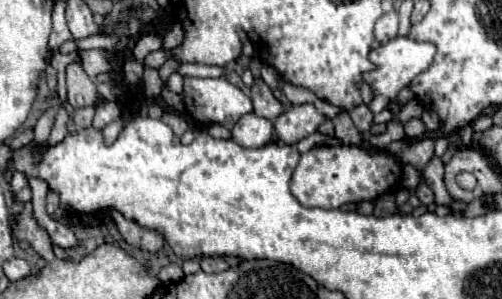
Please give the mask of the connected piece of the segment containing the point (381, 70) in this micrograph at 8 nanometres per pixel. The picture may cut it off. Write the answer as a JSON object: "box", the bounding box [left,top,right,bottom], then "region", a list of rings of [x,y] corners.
{"box":[363,37,435,113],"region":[[[395,37],[389,43],[379,45],[377,49],[373,49],[369,53],[369,61],[375,65],[375,69],[367,71],[363,75],[363,81],[373,89],[373,95],[375,95],[373,101],[369,103],[371,111],[379,113],[381,109],[385,109],[397,97],[397,93],[403,87],[407,87],[419,73],[423,73],[431,65],[433,55],[435,55],[435,45],[431,45],[431,43],[417,43],[417,41],[409,39],[409,37]]]}

